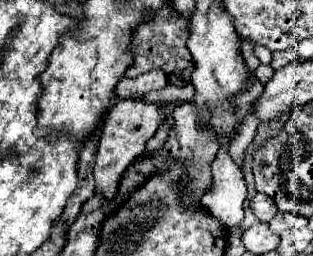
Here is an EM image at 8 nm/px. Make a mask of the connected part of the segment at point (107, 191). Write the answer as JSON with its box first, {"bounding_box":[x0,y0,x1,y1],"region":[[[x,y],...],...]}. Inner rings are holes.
{"bounding_box":[94,100,164,200],"region":[[[122,100],[118,102],[106,116],[106,126],[100,136],[100,146],[96,154],[94,164],[94,178],[96,178],[96,196],[108,200],[116,194],[116,186],[122,178],[122,172],[128,168],[134,158],[138,158],[144,152],[146,142],[154,136],[158,126],[162,124],[164,112],[160,104],[146,104],[144,100]]]}

